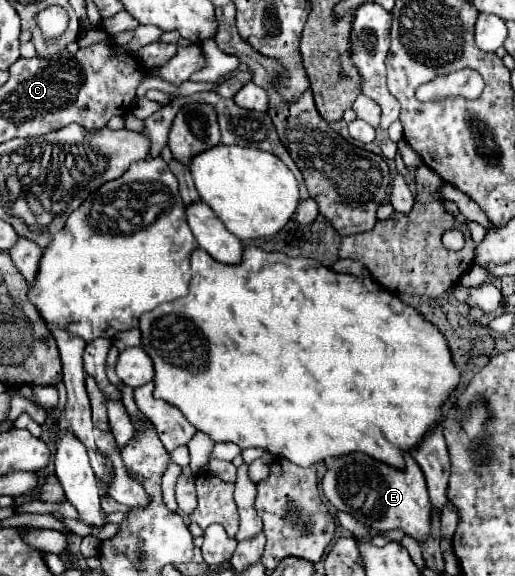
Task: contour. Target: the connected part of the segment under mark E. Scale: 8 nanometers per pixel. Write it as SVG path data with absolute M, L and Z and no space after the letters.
M366 454L336 458L328 462L328 472L322 478L322 490L338 510L348 512L372 530L402 530L418 542L426 542L430 536L432 504L428 500L424 474L412 456L406 458L406 470L392 470L392 466L384 466Z

